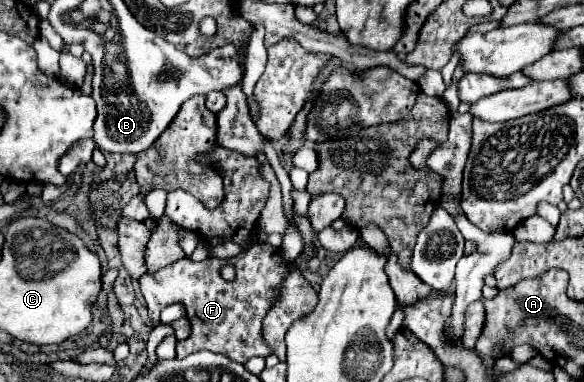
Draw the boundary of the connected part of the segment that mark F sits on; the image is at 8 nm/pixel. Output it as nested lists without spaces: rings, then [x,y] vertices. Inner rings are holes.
[[[250,243],[246,251],[242,251],[240,255],[232,257],[232,259],[204,259],[200,263],[194,261],[174,261],[168,267],[164,267],[158,275],[144,275],[138,283],[140,289],[144,293],[146,299],[149,318],[156,323],[160,322],[161,311],[168,305],[168,299],[178,301],[186,307],[188,313],[188,321],[192,327],[192,333],[186,341],[180,341],[176,345],[176,357],[182,359],[194,351],[214,351],[214,353],[222,353],[238,363],[246,363],[246,359],[250,357],[261,356],[266,358],[272,354],[270,348],[266,348],[266,344],[261,337],[262,323],[266,311],[270,309],[270,303],[274,303],[276,295],[278,295],[278,283],[282,283],[286,271],[290,269],[290,263],[286,263],[278,249],[274,249],[268,243]],[[224,265],[234,265],[236,269],[236,277],[234,281],[226,281],[220,275],[220,269]]]

